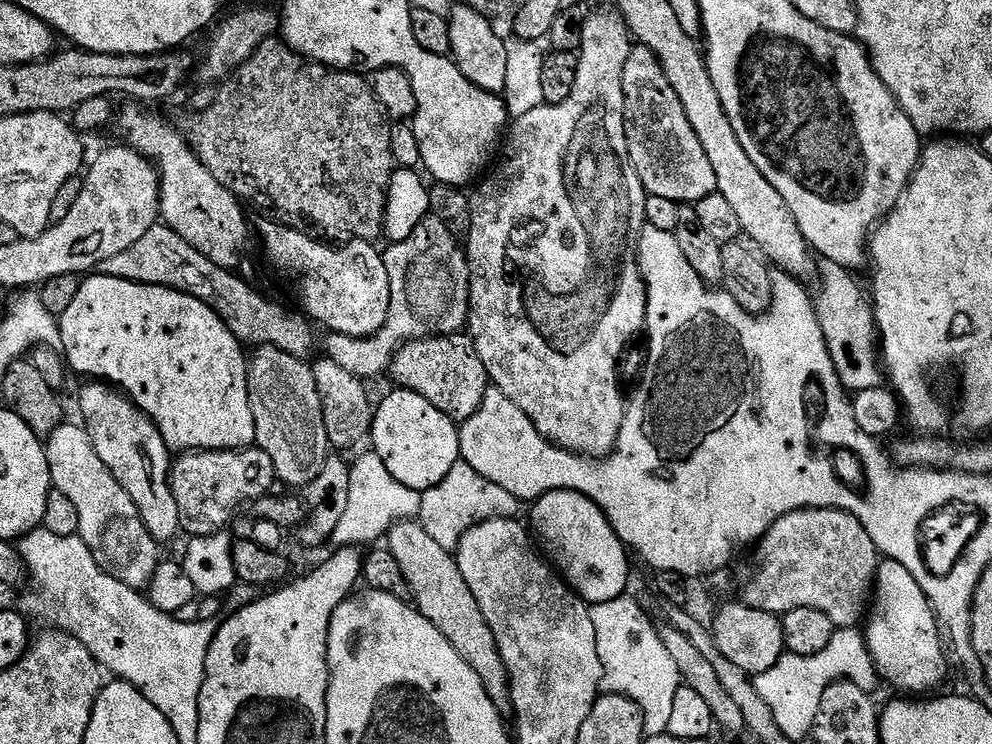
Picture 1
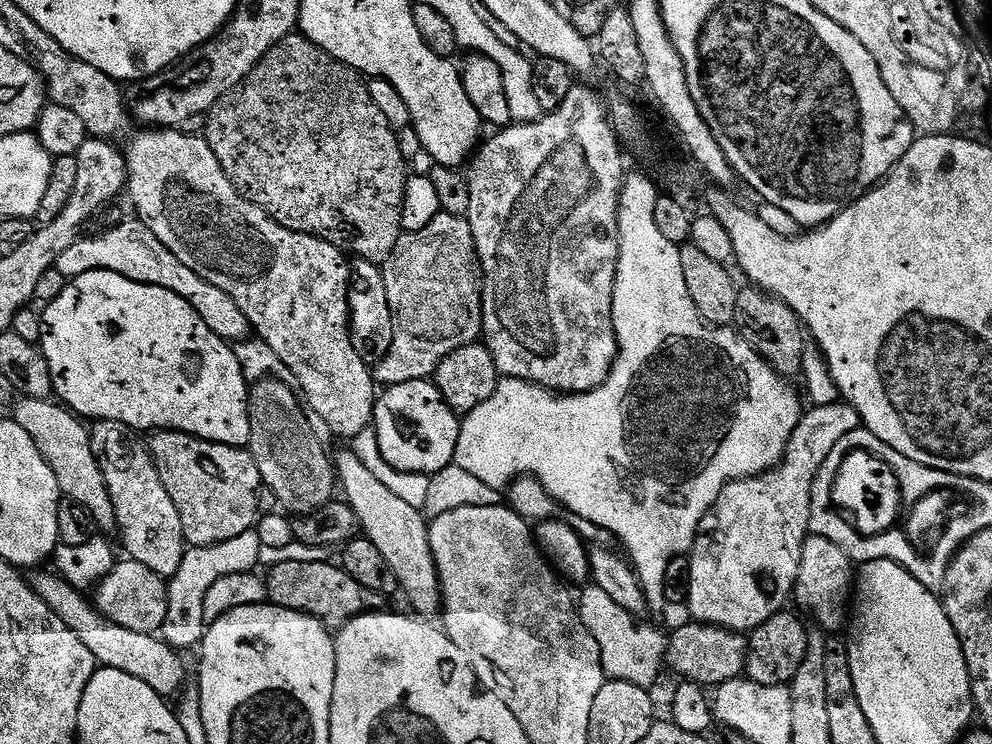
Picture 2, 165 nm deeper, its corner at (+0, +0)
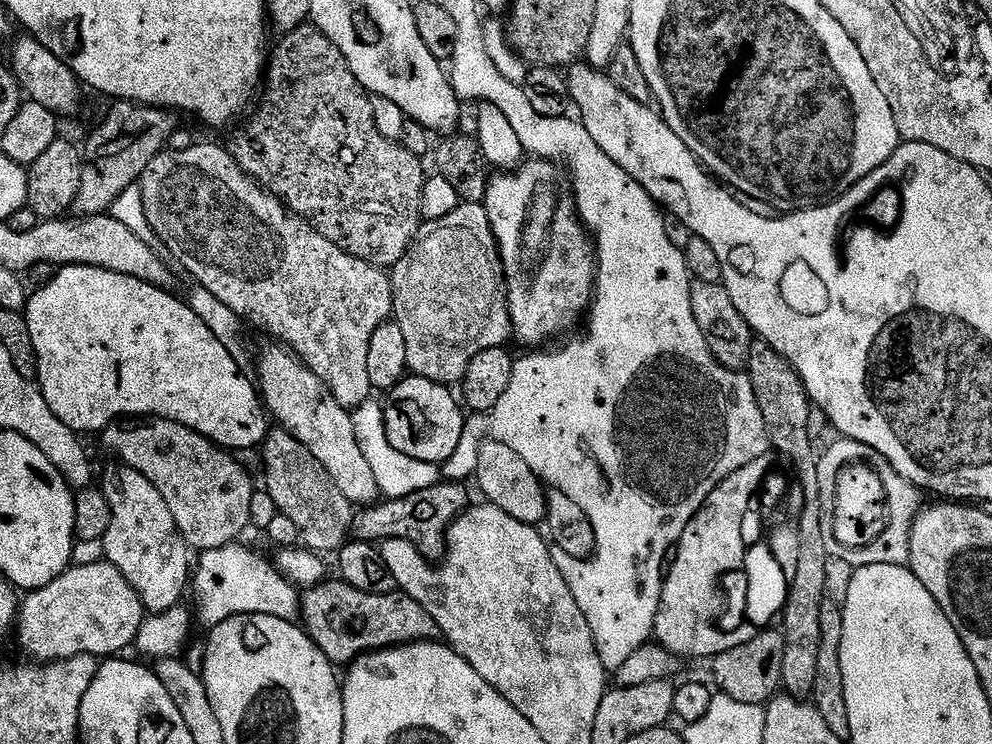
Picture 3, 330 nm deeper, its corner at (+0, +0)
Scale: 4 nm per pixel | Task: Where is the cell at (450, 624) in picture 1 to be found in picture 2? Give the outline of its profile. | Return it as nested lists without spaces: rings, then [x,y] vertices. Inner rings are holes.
[[[354,451],[336,452],[334,467],[342,485],[343,499],[354,510],[363,539],[374,542],[374,546],[382,550],[386,562],[398,577],[402,596],[408,599],[409,606],[413,608],[409,609],[420,618],[439,617],[442,612],[440,575],[430,550],[429,521],[425,513],[414,509],[405,499],[398,498],[385,483],[374,476]]]

